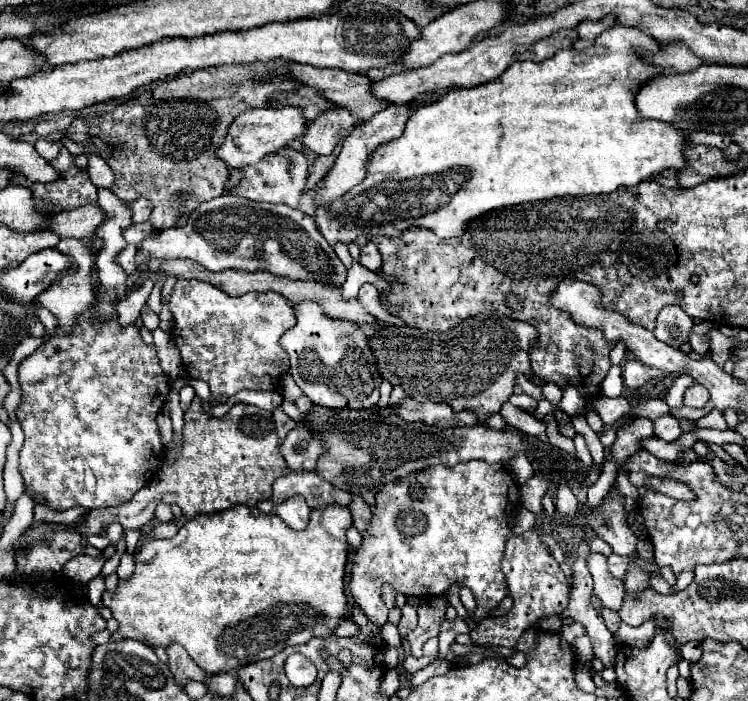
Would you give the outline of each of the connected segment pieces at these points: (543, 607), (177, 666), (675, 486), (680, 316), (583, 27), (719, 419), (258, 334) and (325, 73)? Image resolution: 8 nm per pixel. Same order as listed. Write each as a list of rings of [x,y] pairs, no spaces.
[[[534,527],[524,535],[512,535],[506,541],[506,551],[502,557],[502,571],[508,581],[510,595],[514,605],[508,615],[504,617],[484,617],[470,629],[470,639],[474,645],[488,645],[488,647],[510,647],[514,649],[522,633],[540,623],[542,617],[560,615],[568,607],[570,583],[564,577],[560,565],[548,553],[548,547],[542,543],[542,527]]]
[[[170,643],[166,647],[166,653],[168,653],[168,667],[174,673],[178,685],[186,685],[188,679],[196,679],[196,681],[206,679],[206,673],[200,667],[196,667],[196,661],[184,651],[184,647]]]
[[[650,479],[648,487],[652,487],[654,491],[664,493],[668,497],[674,497],[674,499],[682,499],[682,501],[694,499],[694,493],[688,489],[688,485],[672,481],[672,479]]]
[[[668,305],[660,309],[652,333],[670,347],[680,347],[690,341],[692,329],[694,329],[694,319],[680,305]]]
[[[606,15],[606,17],[600,19],[600,21],[582,21],[582,23],[578,25],[578,41],[574,43],[574,49],[582,51],[582,49],[590,47],[590,45],[594,43],[594,39],[596,39],[600,33],[608,31],[612,25],[616,25],[616,15]]]
[[[713,409],[709,414],[700,418],[696,422],[699,428],[716,429],[716,430],[727,430],[727,422],[722,414],[716,409]]]
[[[178,279],[172,293],[170,293],[170,309],[174,315],[174,329],[172,329],[172,341],[176,343],[182,365],[186,373],[192,379],[206,381],[210,387],[210,405],[226,403],[232,395],[236,395],[240,389],[276,389],[278,379],[282,373],[288,373],[288,353],[280,345],[280,337],[294,327],[296,315],[292,311],[292,305],[274,291],[268,293],[248,293],[242,297],[230,297],[218,287],[212,287],[210,283],[200,283],[196,279]]]
[[[290,63],[288,65],[288,75],[308,87],[320,89],[324,93],[326,99],[334,101],[336,105],[352,111],[352,115],[356,115],[362,123],[368,121],[372,115],[376,115],[378,111],[390,107],[388,101],[378,99],[376,95],[372,95],[372,81],[366,75],[352,75],[348,71],[340,71],[340,69],[320,69],[320,67],[312,67],[312,65],[300,65],[300,63]]]

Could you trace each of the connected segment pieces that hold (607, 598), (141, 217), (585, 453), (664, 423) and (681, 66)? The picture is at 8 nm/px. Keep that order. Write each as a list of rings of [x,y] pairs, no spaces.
[[[590,553],[588,563],[590,563],[590,573],[594,577],[594,593],[600,597],[606,609],[620,611],[620,607],[624,605],[624,595],[626,595],[624,583],[620,579],[614,579],[608,573],[604,555]]]
[[[144,197],[142,199],[136,199],[136,201],[130,203],[130,207],[132,207],[132,221],[134,223],[148,221],[148,215],[152,211],[152,203],[148,202],[148,199],[144,199]]]
[[[576,435],[576,437],[574,437],[574,445],[576,445],[576,457],[578,457],[586,467],[592,467],[594,461],[592,461],[592,455],[590,455],[590,451],[588,451],[582,435]]]
[[[666,415],[666,417],[660,417],[654,421],[654,435],[664,441],[676,441],[680,437],[680,433],[682,433],[680,423],[672,415]]]
[[[682,43],[664,45],[664,49],[660,53],[656,53],[652,57],[652,61],[656,65],[664,67],[664,71],[674,71],[674,73],[688,73],[704,63],[702,59],[692,55],[692,51],[688,51],[688,47]]]

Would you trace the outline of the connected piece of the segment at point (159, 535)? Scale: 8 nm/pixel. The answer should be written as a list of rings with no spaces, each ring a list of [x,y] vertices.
[[[156,523],[152,529],[152,535],[156,539],[172,539],[178,533],[178,527],[174,523]]]

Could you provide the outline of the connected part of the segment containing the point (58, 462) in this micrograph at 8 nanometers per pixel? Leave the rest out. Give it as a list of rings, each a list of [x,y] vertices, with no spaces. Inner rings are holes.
[[[94,299],[94,303],[90,305],[90,309],[86,309],[84,313],[80,313],[76,317],[74,329],[72,333],[66,333],[60,325],[56,325],[56,333],[52,337],[44,335],[44,343],[40,345],[40,349],[36,349],[32,355],[28,355],[26,359],[22,359],[22,363],[18,365],[18,381],[22,387],[22,401],[16,407],[16,417],[24,429],[24,447],[20,451],[20,475],[26,483],[26,493],[30,497],[42,495],[44,505],[48,505],[50,509],[56,511],[66,511],[70,507],[82,507],[82,509],[96,509],[96,507],[112,507],[112,505],[122,505],[126,501],[132,499],[132,495],[142,489],[144,485],[148,485],[152,481],[152,477],[156,475],[156,471],[162,465],[162,443],[160,443],[160,433],[158,433],[158,425],[156,425],[156,415],[158,411],[162,411],[168,393],[170,393],[170,383],[166,373],[160,367],[160,359],[156,353],[154,345],[146,345],[138,333],[138,327],[134,323],[122,327],[118,323],[118,313],[114,311],[112,319],[108,321],[100,321],[96,319],[96,315],[92,315],[92,309],[98,307],[98,299]]]

